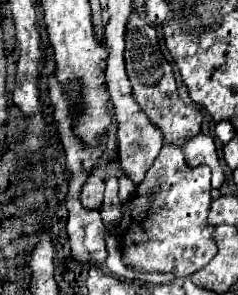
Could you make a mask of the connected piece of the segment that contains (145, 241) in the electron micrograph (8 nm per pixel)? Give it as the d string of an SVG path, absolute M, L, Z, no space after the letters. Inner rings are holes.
M164 145L156 161L146 171L142 183L138 183L138 193L150 193L146 213L132 219L124 217L122 233L118 231L120 225L116 225L124 265L138 273L172 273L176 279L186 279L208 265L218 251L212 239L214 227L206 221L212 201L210 189L208 167L188 167L180 147ZM126 227L130 227L130 231L124 233ZM134 229L142 229L144 237L138 237L138 231Z

